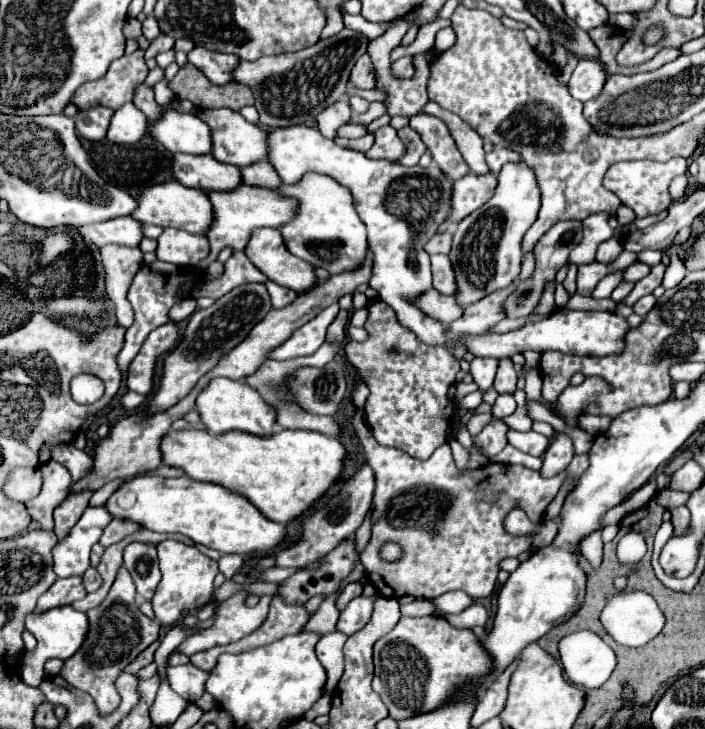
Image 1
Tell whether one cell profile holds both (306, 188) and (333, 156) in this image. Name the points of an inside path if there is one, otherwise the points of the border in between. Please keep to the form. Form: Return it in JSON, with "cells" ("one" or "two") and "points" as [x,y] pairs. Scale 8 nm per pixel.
{"cells":"two","points":[[282,184],[297,183],[308,172],[328,175],[330,178],[335,179],[337,183],[349,189],[350,194],[353,196],[353,205],[357,213]]}

